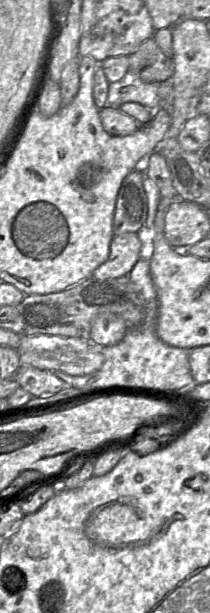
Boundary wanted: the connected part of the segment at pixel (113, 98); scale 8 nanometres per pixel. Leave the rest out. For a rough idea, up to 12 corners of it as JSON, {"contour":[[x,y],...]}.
{"contour":[[128,71],[109,84],[106,107],[160,108],[157,83]]}

